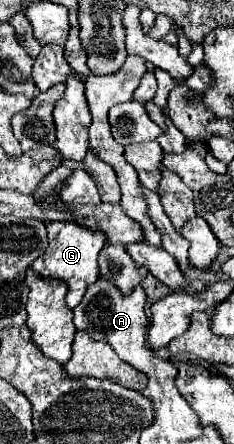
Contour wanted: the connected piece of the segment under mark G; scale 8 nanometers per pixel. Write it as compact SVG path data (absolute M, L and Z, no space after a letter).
M48 221L48 249L40 259L32 263L32 269L40 277L56 277L68 285L66 293L66 303L70 309L74 309L86 291L90 283L98 279L98 253L106 243L106 237L102 231L90 231L90 229L80 229L78 223L72 221Z

